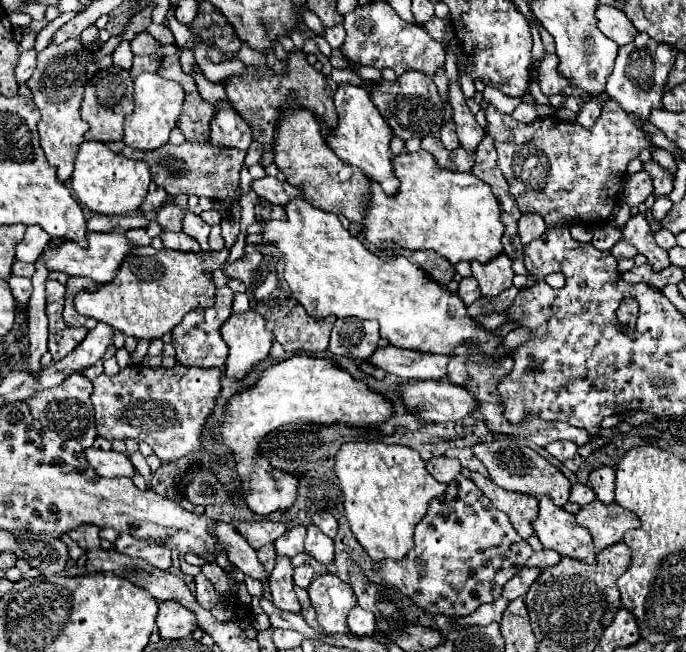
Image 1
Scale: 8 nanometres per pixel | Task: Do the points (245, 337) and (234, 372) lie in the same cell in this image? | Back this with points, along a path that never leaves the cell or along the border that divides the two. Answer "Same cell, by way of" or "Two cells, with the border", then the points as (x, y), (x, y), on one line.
Same cell, by way of (244, 355)

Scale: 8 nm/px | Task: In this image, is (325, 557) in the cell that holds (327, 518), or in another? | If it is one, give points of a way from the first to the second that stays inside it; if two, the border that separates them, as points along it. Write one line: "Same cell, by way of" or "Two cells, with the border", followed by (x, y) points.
Two cells, with the border (311, 522), (315, 524), (315, 526), (318, 526), (323, 534), (326, 534), (327, 536), (329, 536), (329, 538), (335, 540)

